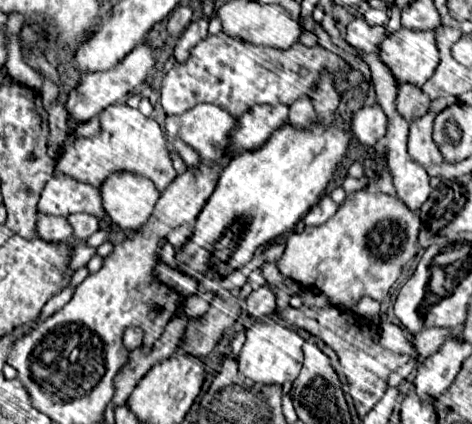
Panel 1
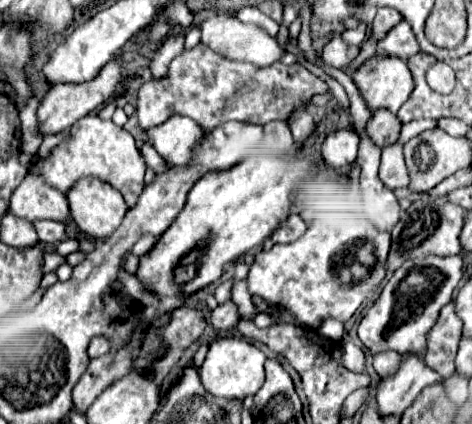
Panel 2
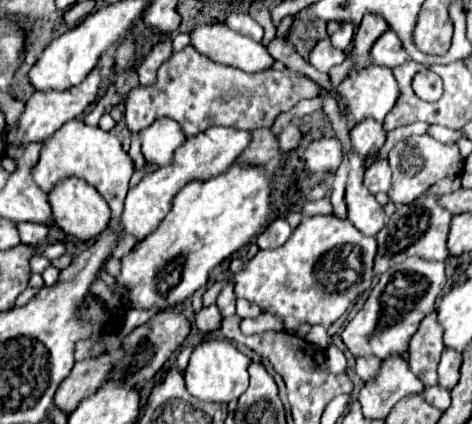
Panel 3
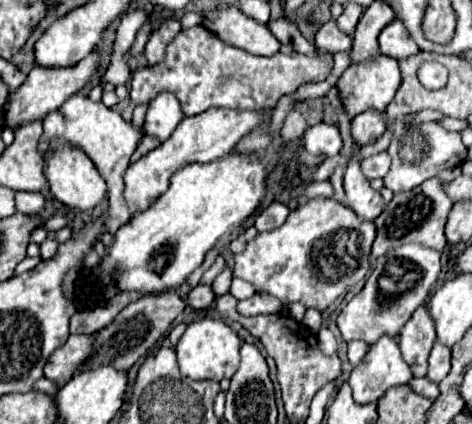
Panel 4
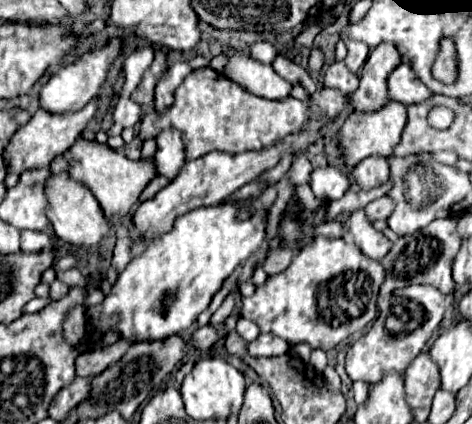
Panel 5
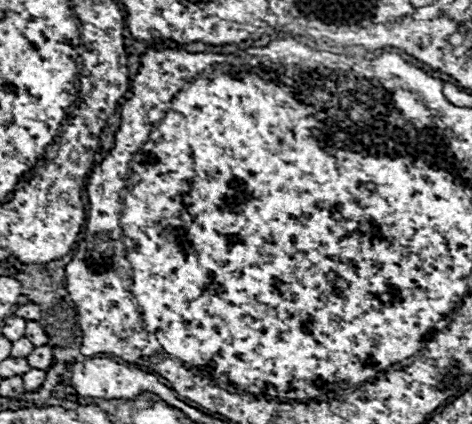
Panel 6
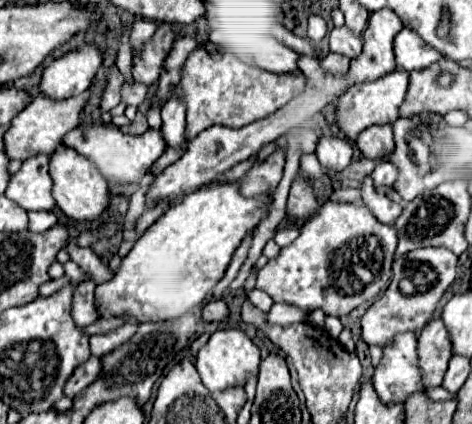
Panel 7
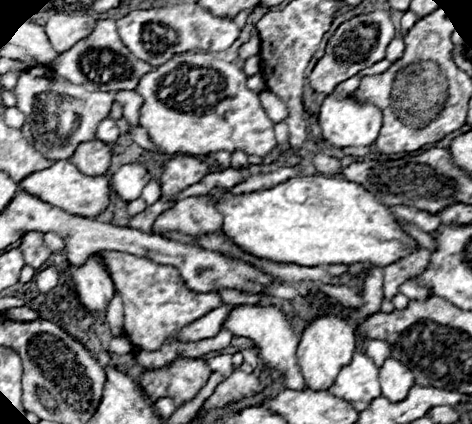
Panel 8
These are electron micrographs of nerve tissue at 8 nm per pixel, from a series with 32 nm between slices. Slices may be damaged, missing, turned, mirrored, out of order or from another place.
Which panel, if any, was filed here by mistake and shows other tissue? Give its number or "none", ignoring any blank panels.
6

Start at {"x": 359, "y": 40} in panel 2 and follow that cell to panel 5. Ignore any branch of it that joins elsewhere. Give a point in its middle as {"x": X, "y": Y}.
{"x": 357, "y": 52}

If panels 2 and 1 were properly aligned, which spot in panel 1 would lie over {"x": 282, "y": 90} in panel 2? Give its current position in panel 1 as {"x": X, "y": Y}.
{"x": 307, "y": 71}

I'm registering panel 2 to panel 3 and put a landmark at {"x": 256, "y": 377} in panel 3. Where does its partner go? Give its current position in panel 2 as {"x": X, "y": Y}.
{"x": 272, "y": 371}

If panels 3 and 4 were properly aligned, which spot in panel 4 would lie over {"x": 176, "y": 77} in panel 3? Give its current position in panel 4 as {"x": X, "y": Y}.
{"x": 181, "y": 56}

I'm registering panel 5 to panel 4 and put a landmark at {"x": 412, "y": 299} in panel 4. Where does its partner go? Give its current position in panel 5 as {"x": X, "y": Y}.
{"x": 418, "y": 341}

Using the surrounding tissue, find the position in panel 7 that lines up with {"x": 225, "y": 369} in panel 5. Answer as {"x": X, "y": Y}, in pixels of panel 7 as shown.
{"x": 241, "y": 341}

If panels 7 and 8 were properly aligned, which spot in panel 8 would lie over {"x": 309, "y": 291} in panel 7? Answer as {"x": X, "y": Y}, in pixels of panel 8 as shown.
{"x": 243, "y": 105}

